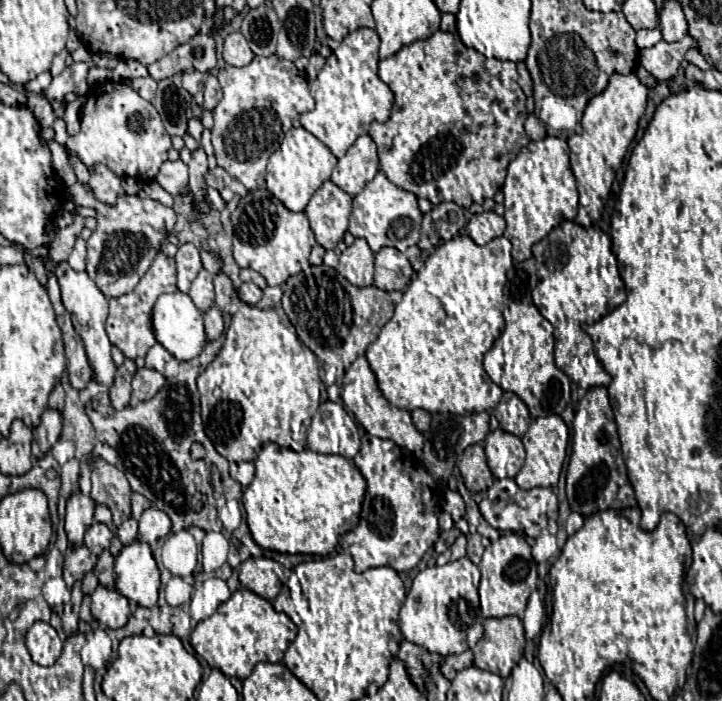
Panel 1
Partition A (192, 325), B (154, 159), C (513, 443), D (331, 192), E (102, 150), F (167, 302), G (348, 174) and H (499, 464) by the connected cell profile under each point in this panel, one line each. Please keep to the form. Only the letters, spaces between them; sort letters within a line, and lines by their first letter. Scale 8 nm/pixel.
A F
B E
C H
D
G

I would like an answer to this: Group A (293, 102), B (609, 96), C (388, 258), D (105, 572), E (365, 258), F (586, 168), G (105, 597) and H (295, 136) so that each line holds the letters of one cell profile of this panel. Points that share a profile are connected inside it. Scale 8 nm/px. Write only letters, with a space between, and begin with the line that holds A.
A
B F
C
D
E
G
H

